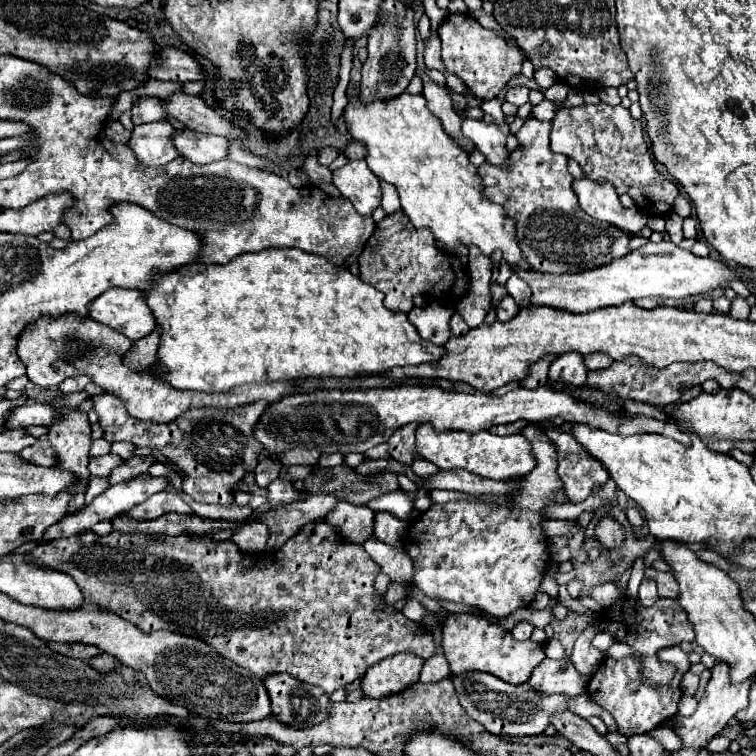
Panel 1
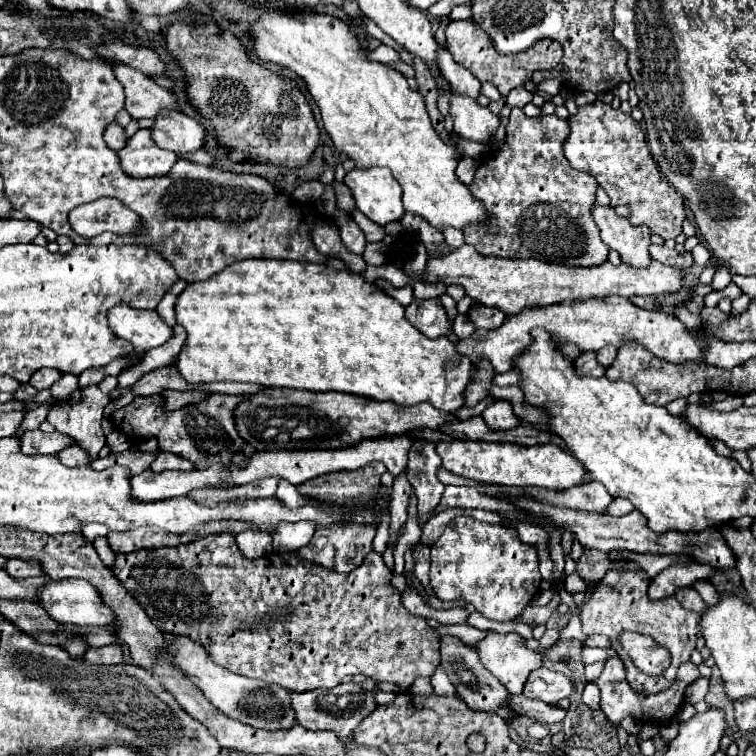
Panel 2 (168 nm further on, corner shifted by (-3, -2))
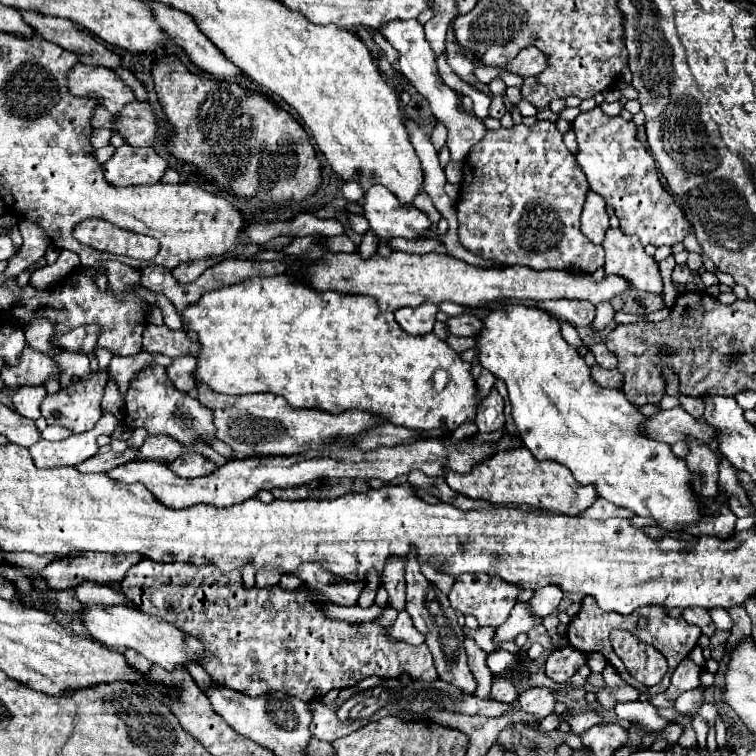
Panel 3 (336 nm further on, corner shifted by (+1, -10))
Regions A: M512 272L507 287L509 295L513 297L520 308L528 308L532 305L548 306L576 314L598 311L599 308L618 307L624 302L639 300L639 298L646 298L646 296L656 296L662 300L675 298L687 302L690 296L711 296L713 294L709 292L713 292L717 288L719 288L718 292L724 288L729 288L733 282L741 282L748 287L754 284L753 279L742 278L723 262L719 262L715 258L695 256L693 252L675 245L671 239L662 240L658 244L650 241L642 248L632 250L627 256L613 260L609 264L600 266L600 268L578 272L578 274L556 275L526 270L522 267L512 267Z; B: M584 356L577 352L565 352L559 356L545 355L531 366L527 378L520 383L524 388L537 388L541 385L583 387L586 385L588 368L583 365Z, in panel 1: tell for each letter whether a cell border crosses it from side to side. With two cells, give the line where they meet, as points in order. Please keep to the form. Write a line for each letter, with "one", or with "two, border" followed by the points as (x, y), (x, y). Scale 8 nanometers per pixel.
A: two, border (513, 273), (515, 272), (530, 288), (531, 305)
B: two, border (556, 357), (548, 366), (546, 378), (548, 384)

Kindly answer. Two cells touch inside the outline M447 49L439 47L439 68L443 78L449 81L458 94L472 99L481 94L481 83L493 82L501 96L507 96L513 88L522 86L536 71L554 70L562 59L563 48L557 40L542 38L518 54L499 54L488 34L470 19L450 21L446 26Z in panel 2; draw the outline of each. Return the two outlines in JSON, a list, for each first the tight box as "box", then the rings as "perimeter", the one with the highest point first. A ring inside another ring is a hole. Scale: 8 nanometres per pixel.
[{"box":[445,19,563,96],"perimeter":[[[470,19],[462,21],[450,21],[446,26],[445,37],[447,49],[452,54],[454,62],[470,70],[480,83],[487,81],[493,82],[501,96],[507,96],[513,88],[522,86],[530,80],[536,71],[554,70],[562,59],[563,48],[557,40],[542,38],[518,54],[504,55],[499,54],[494,49],[494,44],[488,34],[477,26]]]},{"box":[439,47,481,99],"perimeter":[[[439,47],[439,68],[443,78],[449,81],[458,94],[463,94],[472,99],[481,94],[481,83],[470,70],[454,62],[452,54],[448,49]]]}]

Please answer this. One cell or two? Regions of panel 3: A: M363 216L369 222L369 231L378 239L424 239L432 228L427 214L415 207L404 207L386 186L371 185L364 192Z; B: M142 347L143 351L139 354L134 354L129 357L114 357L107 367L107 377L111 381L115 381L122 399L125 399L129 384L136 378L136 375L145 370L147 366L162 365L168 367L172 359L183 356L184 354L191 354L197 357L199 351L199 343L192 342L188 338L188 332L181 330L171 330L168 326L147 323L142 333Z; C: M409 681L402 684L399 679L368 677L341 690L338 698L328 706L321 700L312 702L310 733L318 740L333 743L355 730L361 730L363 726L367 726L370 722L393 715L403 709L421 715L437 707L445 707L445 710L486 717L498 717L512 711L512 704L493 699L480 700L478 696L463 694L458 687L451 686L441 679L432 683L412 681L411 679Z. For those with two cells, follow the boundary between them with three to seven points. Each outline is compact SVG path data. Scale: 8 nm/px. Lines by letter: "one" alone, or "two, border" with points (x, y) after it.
A: one
B: two, border (143, 351), (162, 354), (172, 358)
C: one

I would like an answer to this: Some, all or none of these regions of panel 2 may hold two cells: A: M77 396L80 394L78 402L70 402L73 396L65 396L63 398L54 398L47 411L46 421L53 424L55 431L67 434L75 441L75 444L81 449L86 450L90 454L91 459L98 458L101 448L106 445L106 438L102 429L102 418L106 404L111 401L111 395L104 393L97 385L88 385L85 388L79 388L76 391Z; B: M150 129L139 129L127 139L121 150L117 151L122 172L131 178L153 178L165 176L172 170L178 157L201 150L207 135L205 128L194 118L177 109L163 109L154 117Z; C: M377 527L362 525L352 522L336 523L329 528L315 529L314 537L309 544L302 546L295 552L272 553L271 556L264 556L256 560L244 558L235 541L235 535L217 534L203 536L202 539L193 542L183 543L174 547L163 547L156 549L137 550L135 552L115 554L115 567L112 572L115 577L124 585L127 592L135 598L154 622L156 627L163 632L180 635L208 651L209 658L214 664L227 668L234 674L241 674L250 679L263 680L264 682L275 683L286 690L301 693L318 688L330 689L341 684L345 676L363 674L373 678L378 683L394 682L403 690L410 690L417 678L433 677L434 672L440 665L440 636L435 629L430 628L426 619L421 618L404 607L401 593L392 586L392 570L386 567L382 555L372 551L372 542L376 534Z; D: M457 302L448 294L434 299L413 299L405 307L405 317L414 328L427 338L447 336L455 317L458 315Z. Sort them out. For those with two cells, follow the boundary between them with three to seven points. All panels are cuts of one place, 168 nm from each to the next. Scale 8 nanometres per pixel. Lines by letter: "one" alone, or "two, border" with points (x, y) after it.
A: one
B: two, border (150, 129), (150, 136), (159, 147), (170, 149), (178, 156)
C: two, border (371, 550), (359, 565), (345, 573), (306, 561), (294, 552)
D: two, border (439, 298), (439, 302), (443, 306), (451, 324)

